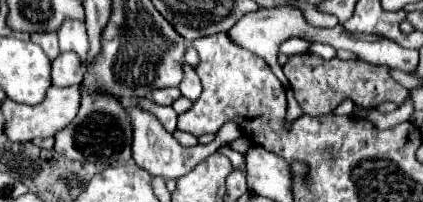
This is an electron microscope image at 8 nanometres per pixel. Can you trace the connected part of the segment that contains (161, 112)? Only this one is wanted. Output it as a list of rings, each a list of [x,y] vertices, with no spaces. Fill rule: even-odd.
[[[140,99],[138,105],[144,105],[144,109],[152,109],[152,113],[156,113],[156,117],[160,117],[160,123],[162,123],[170,133],[176,131],[178,113],[176,113],[172,107],[160,107],[160,105],[154,105],[154,103],[146,101],[146,99]]]

